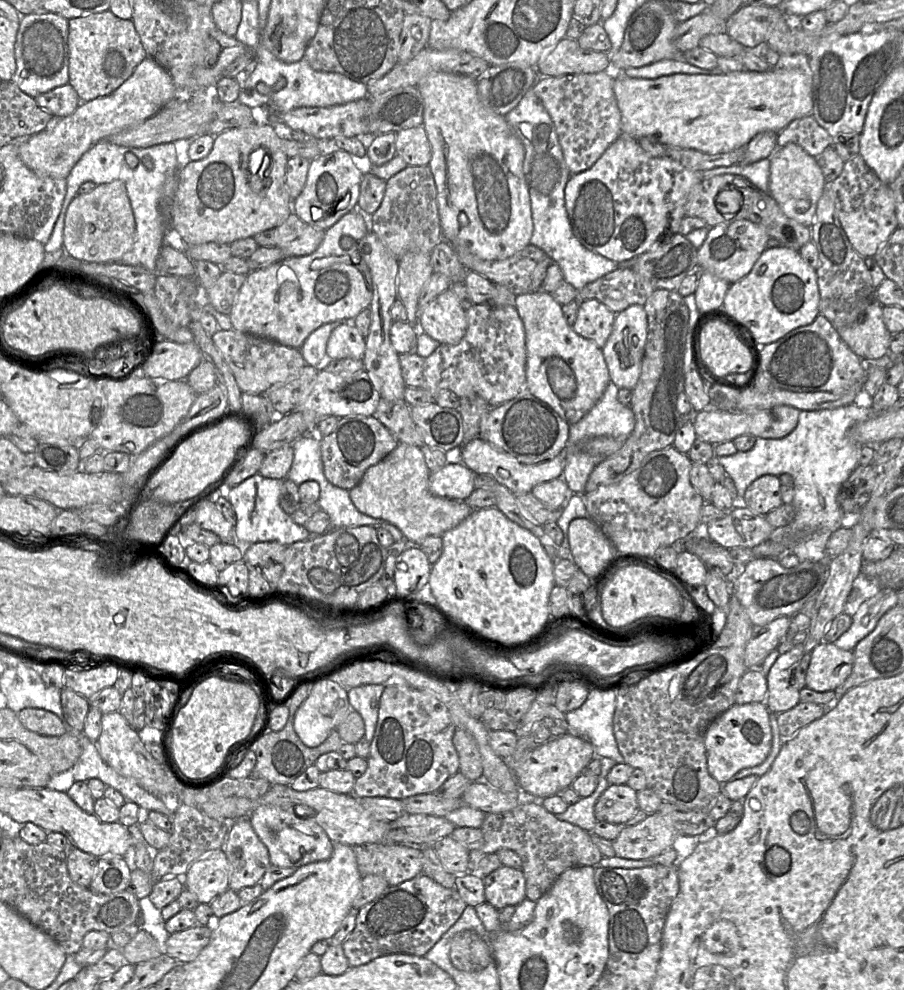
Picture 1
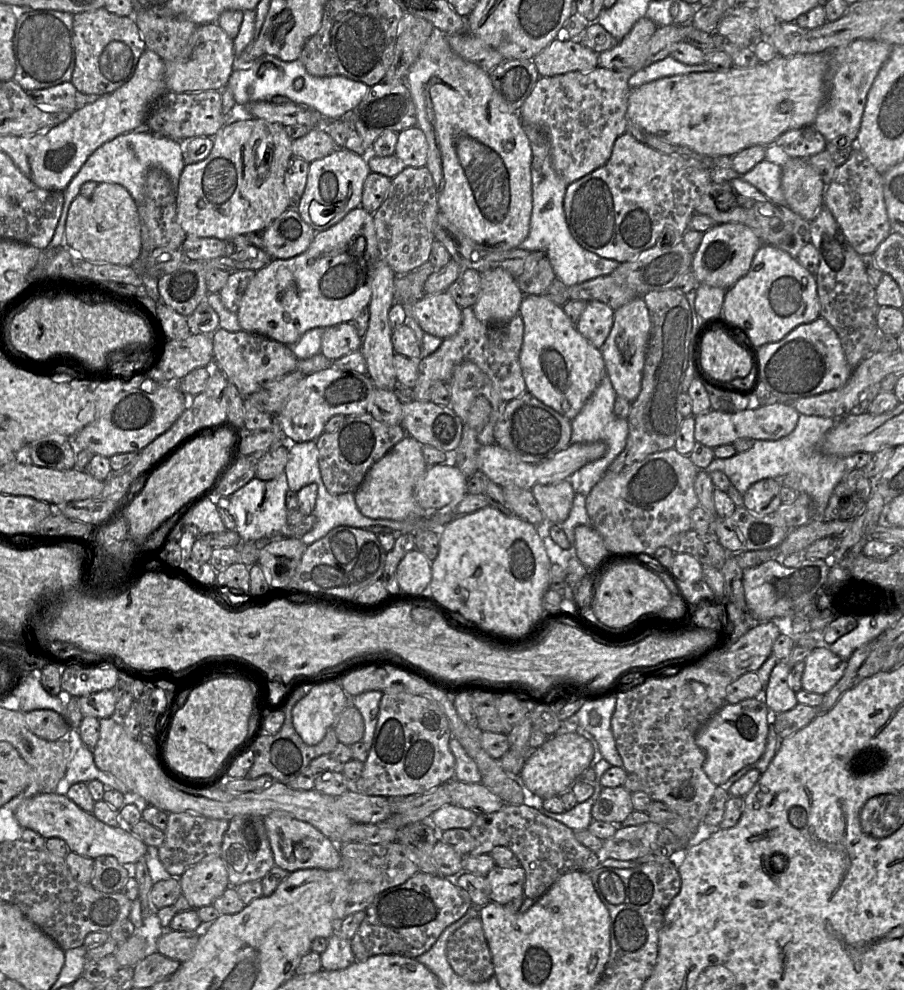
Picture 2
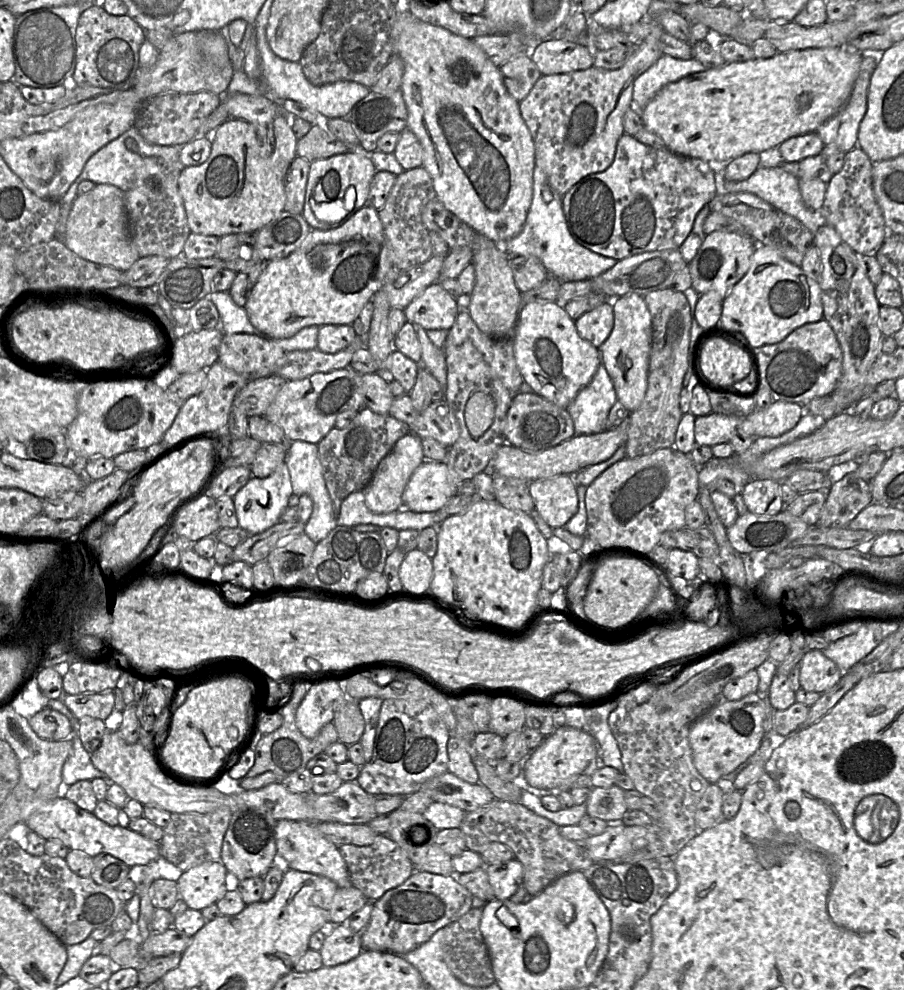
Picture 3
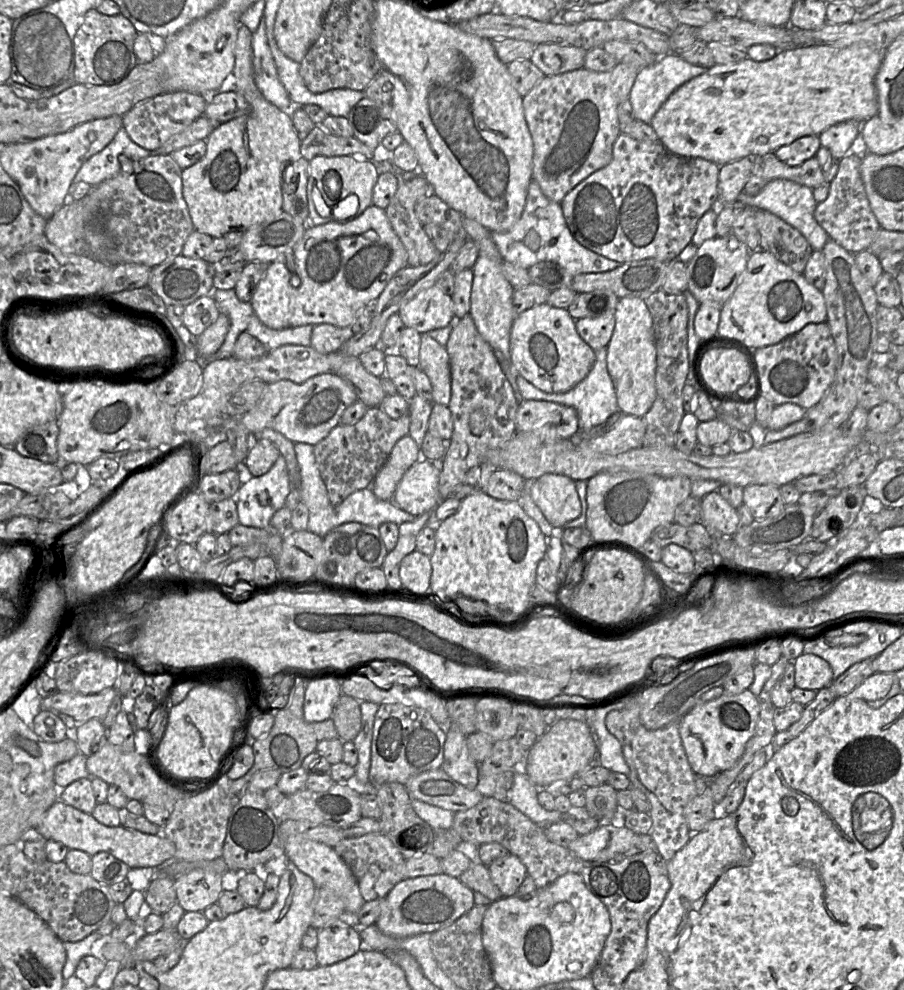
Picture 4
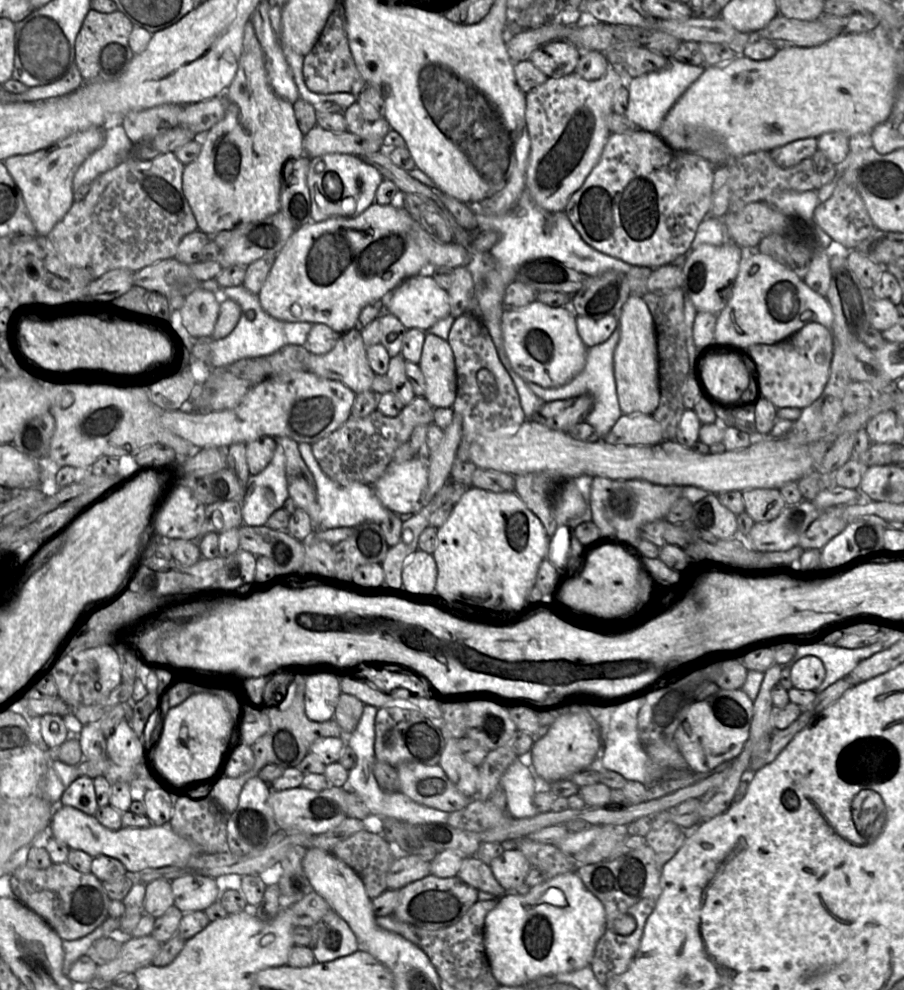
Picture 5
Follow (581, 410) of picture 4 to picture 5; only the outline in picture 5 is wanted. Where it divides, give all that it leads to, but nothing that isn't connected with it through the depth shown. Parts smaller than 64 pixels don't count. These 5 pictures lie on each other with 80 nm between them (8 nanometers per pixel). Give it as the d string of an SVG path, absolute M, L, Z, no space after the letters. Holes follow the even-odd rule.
M617 318L617 327L612 335L605 342L588 348L584 369L570 382L557 388L544 388L535 383L527 382L528 388L545 402L573 398L583 394L591 395L594 398L594 407L585 422L594 428L598 439L603 439L623 414L618 403L614 376L614 352L619 339L620 327Z

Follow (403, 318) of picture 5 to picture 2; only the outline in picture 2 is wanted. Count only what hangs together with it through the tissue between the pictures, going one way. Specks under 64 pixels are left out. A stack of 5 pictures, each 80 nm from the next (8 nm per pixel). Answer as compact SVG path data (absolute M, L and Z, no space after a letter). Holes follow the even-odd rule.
M447 291L422 296L413 302L412 312L424 333L443 340L453 336L462 324L462 308Z

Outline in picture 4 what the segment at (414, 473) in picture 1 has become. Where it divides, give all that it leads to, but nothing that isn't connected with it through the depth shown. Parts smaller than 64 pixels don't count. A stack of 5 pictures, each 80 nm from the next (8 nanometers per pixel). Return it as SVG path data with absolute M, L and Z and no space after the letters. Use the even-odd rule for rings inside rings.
M409 435L401 438L372 482L375 496L391 501L405 472L420 459L421 449L415 441Z

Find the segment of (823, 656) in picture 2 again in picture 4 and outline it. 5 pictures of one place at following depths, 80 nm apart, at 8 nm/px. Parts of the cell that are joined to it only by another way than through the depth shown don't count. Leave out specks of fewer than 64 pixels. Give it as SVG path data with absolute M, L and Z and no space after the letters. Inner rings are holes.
M802 653L793 663L797 688L818 691L834 680L830 664L817 655Z

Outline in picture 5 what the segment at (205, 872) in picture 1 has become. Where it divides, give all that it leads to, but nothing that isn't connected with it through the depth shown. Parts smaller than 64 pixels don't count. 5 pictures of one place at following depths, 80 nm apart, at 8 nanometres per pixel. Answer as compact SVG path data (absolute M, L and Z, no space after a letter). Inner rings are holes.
M187 874L171 881L174 906L183 913L204 911L219 901L219 888L215 878L200 874Z

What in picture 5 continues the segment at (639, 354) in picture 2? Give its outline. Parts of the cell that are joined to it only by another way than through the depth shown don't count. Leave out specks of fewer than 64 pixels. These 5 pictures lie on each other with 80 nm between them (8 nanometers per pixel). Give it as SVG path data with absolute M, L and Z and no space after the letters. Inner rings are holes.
M630 295L618 314L620 339L614 352L614 376L623 414L652 415L659 399L658 351L652 314L642 296Z

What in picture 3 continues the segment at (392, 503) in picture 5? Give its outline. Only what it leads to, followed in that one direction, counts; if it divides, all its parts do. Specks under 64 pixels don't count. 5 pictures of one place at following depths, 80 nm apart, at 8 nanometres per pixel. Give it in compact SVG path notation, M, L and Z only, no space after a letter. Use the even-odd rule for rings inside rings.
M425 460L405 487L403 507L414 512L439 512L455 494L447 464Z

